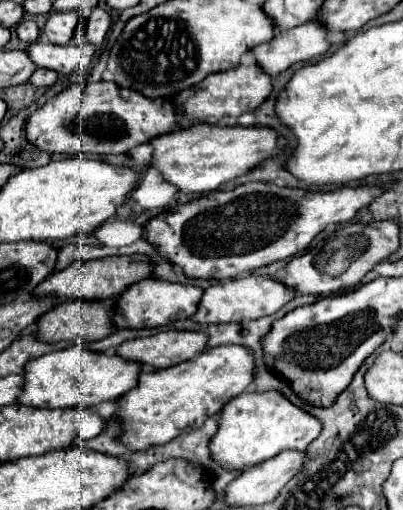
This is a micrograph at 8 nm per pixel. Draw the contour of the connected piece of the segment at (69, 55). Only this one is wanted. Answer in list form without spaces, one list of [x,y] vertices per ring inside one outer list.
[[[43,41],[31,43],[27,49],[27,55],[37,67],[45,67],[63,75],[73,73],[79,67],[87,67],[91,63],[91,57],[95,53],[93,45],[51,45]]]

